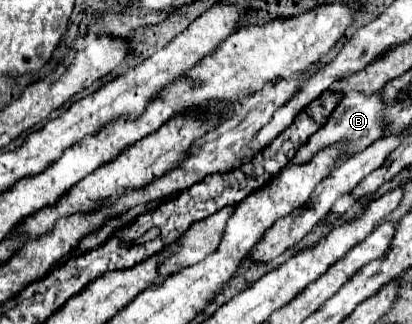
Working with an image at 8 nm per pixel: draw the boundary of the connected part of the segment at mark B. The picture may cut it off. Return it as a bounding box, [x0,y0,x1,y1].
[289,91,387,165]

